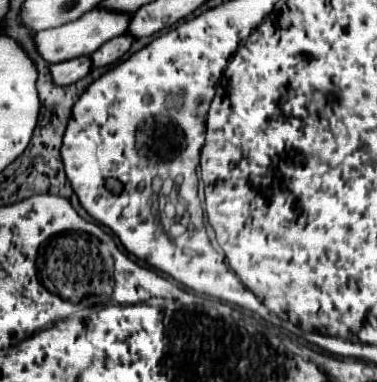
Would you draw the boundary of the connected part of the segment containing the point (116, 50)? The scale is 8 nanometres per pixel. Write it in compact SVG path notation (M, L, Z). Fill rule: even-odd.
M127 34L113 38L111 42L105 42L95 54L91 54L91 68L103 68L117 62L131 48L131 42L133 38Z

